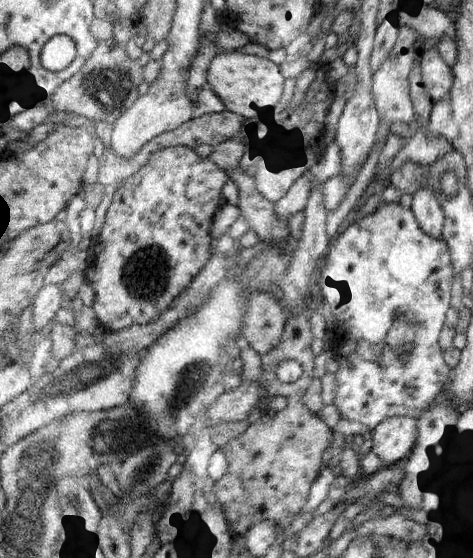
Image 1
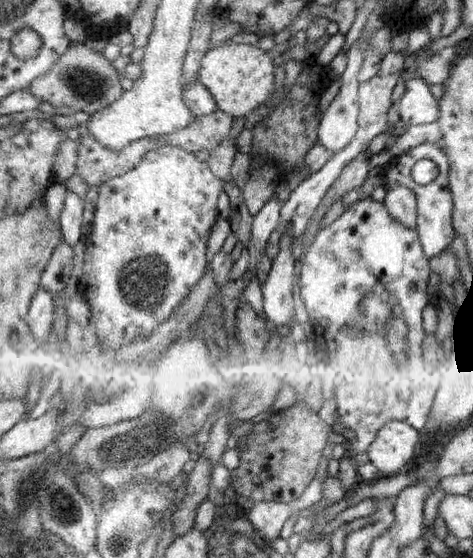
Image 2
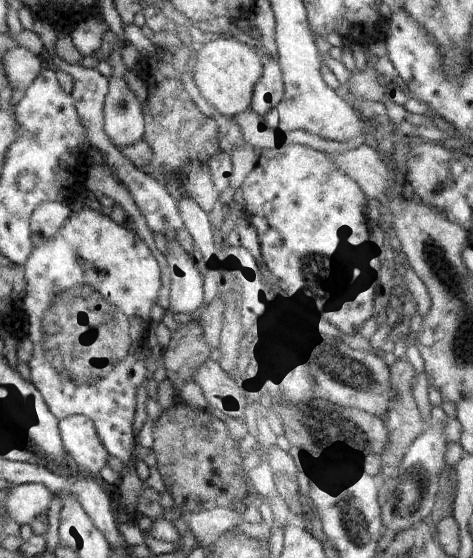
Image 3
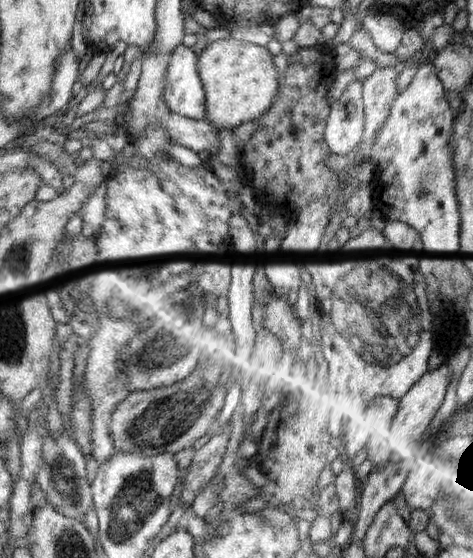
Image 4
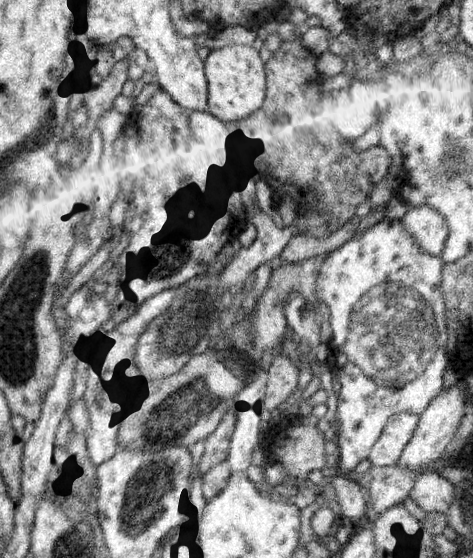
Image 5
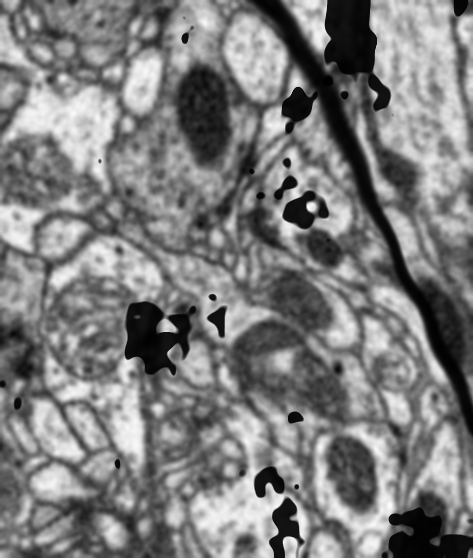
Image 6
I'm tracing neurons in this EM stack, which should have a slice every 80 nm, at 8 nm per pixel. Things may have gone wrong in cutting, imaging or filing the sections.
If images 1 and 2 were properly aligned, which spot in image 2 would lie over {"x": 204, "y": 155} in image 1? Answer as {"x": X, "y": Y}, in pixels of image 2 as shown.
{"x": 200, "y": 162}

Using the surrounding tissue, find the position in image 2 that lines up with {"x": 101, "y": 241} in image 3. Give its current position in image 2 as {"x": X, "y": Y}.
{"x": 350, "y": 240}

